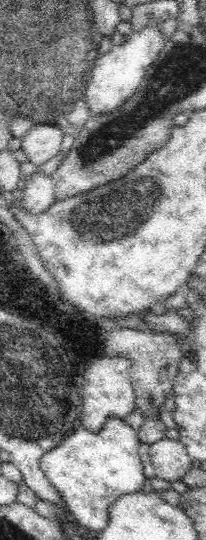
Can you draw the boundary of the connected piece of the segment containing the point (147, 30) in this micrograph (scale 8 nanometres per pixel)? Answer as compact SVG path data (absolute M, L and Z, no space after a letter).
M150 21L125 36L122 44L114 47L106 54L100 55L90 72L82 98L89 104L96 115L115 111L126 99L130 98L140 86L156 57L165 48L166 38L162 31L162 21Z

